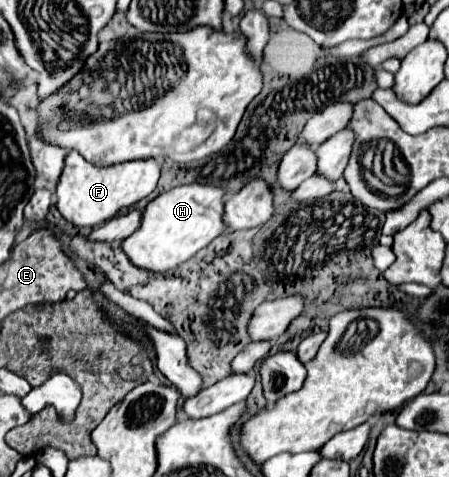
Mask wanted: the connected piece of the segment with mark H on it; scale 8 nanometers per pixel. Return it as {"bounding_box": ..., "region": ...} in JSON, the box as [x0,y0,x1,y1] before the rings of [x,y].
{"bounding_box":[123,184,223,272],"region":[[[185,184],[151,200],[137,232],[123,240],[123,252],[131,264],[149,272],[167,272],[195,256],[213,238],[223,234],[223,190],[211,184]]]}

